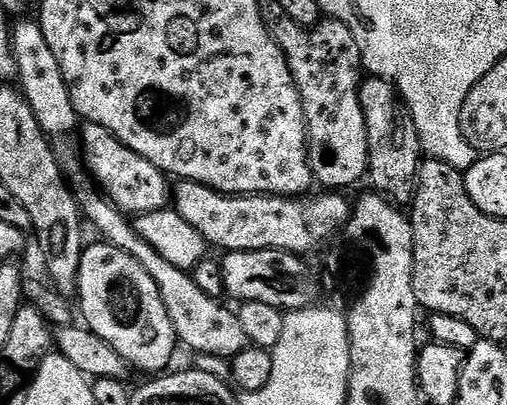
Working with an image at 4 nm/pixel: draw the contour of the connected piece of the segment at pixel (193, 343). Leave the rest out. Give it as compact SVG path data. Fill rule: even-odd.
M97 189L78 190L76 194L78 209L82 211L83 219L90 222L99 230L101 237L109 242L111 246L128 252L156 280L156 288L160 288L160 296L164 296L164 308L168 308L168 316L172 320L172 328L176 332L179 343L183 347L195 350L195 355L210 355L223 359L232 359L247 346L244 328L240 328L240 320L233 309L222 306L219 299L212 296L204 296L200 288L196 288L193 277L187 271L176 268L176 264L168 264L164 256L160 256L134 230L131 219L123 214L117 206L111 204L109 198L103 196Z

